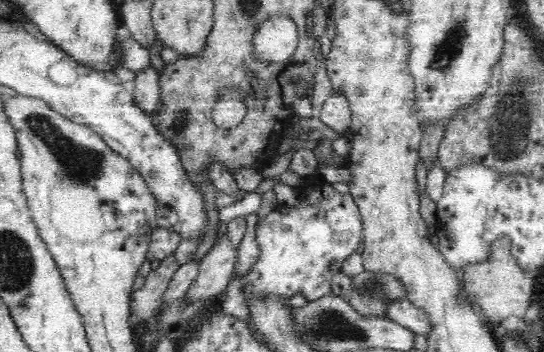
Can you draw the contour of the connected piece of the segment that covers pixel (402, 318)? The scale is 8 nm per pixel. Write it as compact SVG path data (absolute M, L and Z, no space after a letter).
M407 298L393 299L393 303L386 303L386 315L391 322L403 326L413 333L425 336L431 329L429 317L421 309L412 305Z

